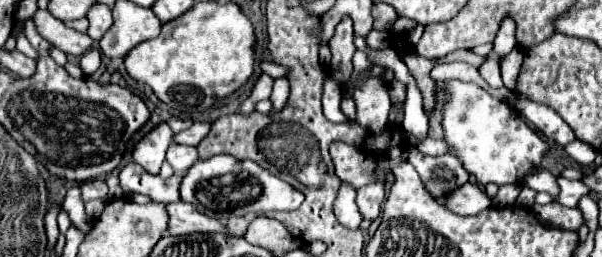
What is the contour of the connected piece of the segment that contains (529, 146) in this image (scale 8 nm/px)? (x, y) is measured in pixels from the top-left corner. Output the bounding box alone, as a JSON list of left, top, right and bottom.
[443,81,549,185]

